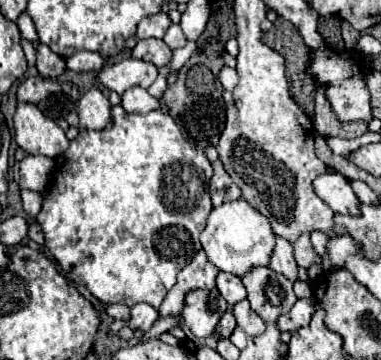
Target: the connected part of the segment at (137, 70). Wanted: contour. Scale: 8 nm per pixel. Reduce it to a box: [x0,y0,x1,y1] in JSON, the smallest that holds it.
[95,58,157,94]

